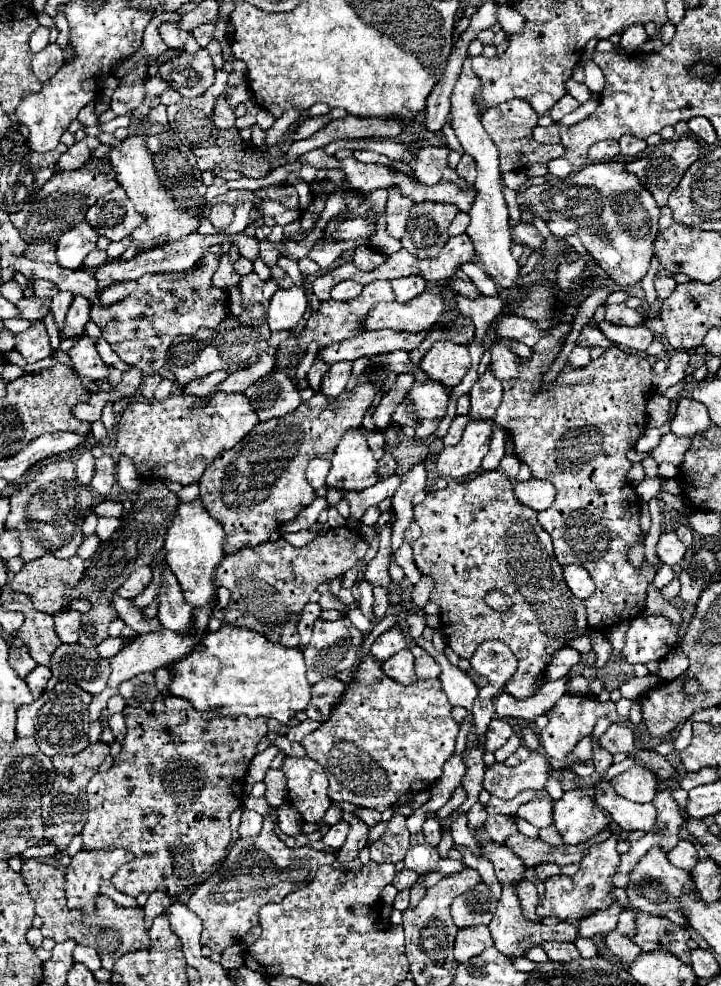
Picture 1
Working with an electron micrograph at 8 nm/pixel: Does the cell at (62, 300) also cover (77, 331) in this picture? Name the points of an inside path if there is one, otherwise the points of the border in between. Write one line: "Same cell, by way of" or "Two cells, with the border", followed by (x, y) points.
Two cells, with the border (61, 331), (64, 323), (64, 318), (67, 316), (69, 307), (71, 306), (71, 303), (73, 302), (73, 299), (76, 296)

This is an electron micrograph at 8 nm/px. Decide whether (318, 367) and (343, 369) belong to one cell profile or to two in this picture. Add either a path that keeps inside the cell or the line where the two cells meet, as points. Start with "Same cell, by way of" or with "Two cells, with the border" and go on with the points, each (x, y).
Two cells, with the border (320, 392), (320, 386), (321, 381), (323, 380), (323, 375), (327, 373), (330, 366)

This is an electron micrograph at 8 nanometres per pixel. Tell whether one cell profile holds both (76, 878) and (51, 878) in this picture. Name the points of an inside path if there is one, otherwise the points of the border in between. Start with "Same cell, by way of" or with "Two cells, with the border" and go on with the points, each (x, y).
Two cells, with the border (63, 869), (65, 879), (67, 880), (67, 883), (65, 885), (65, 897), (67, 897), (67, 905), (69, 906)

